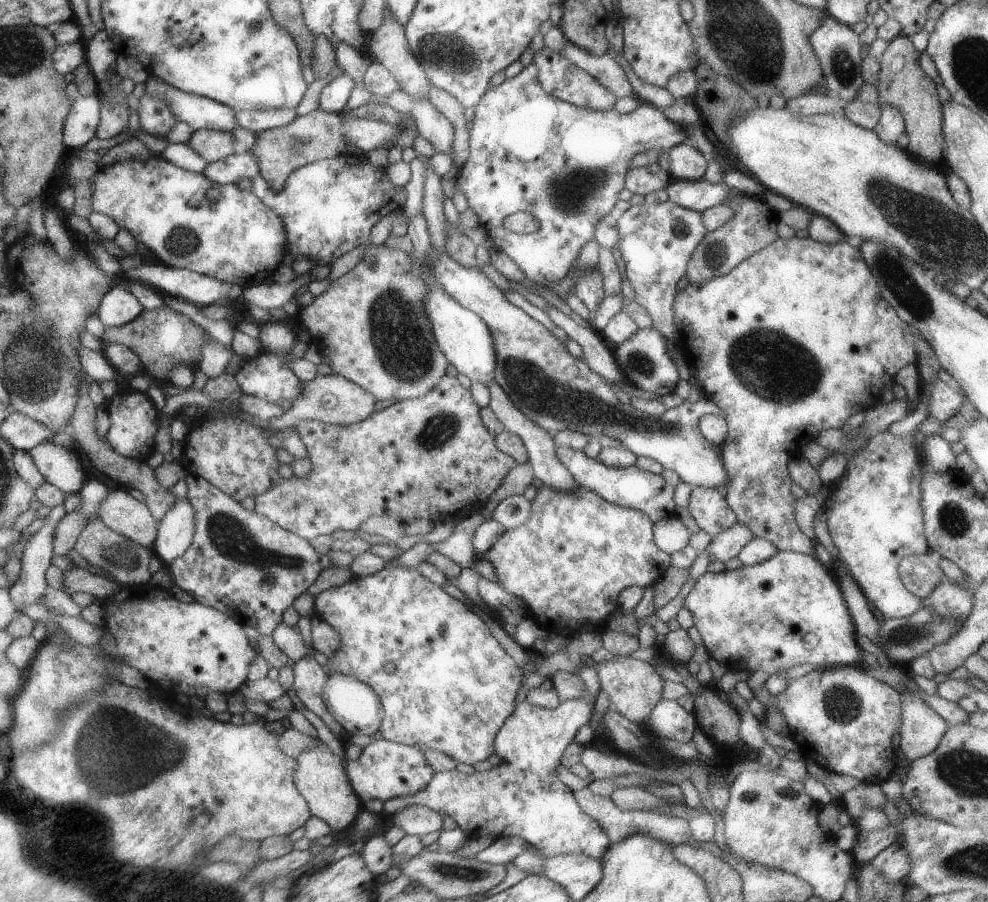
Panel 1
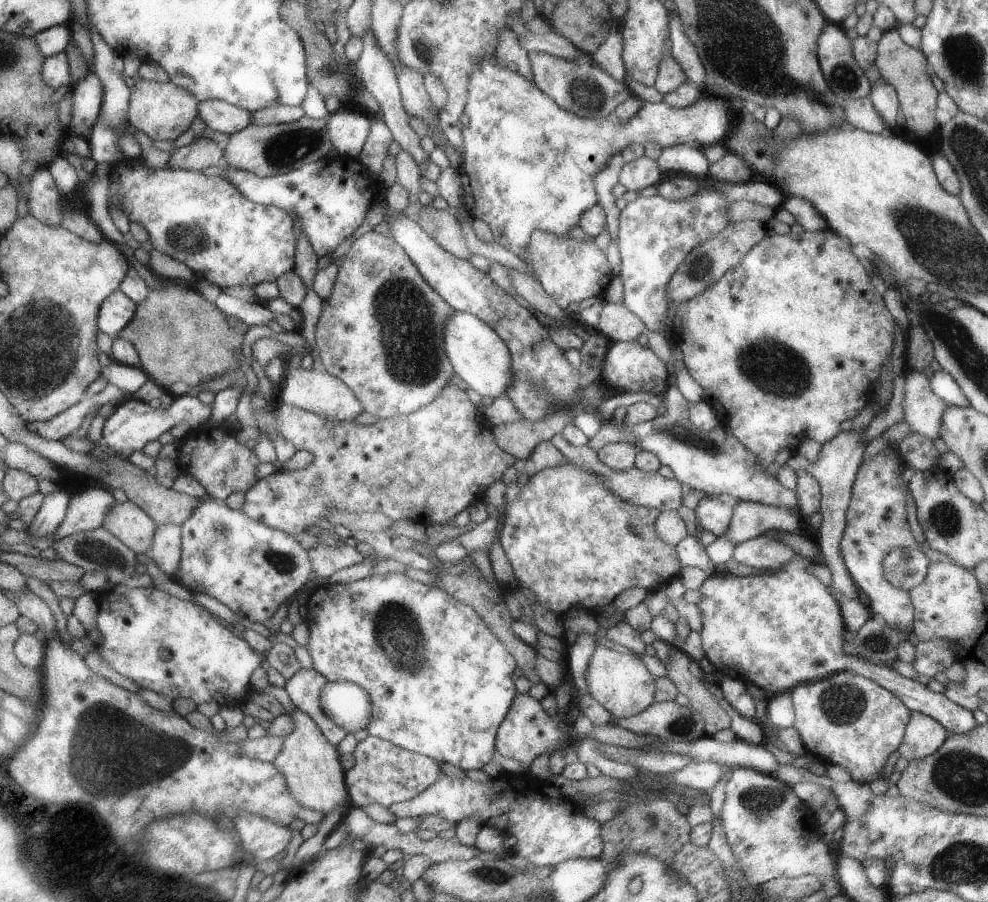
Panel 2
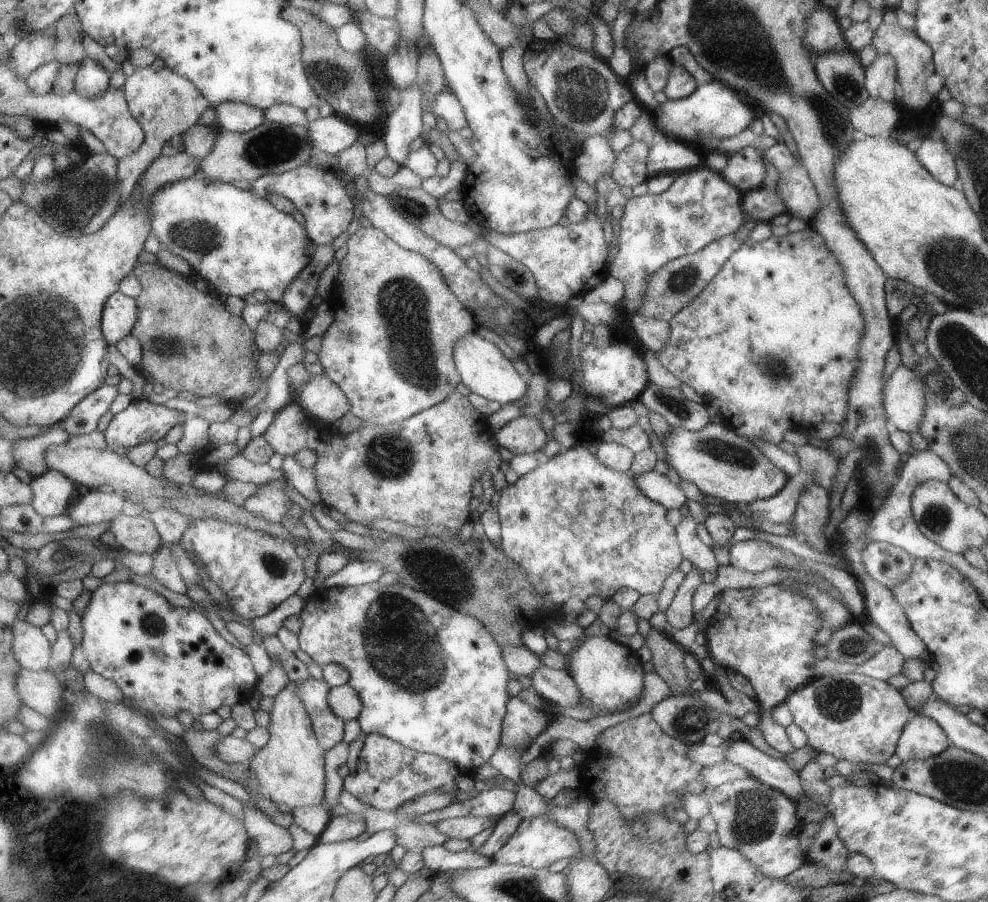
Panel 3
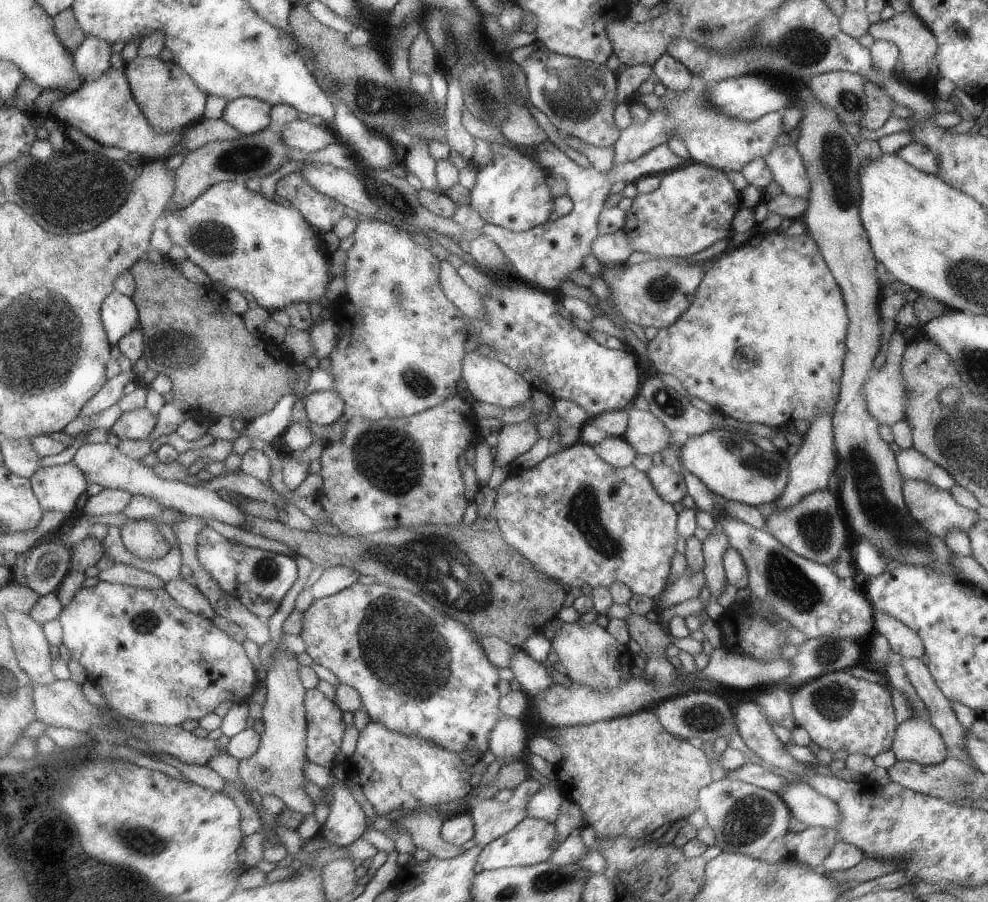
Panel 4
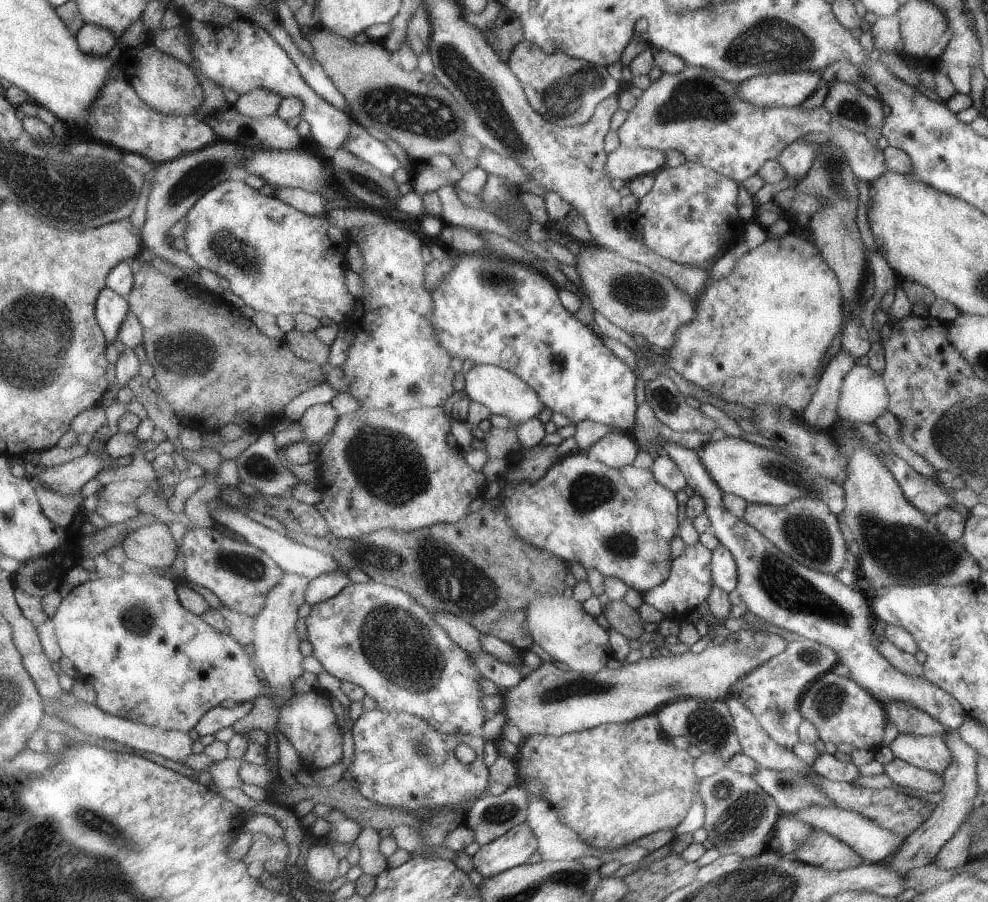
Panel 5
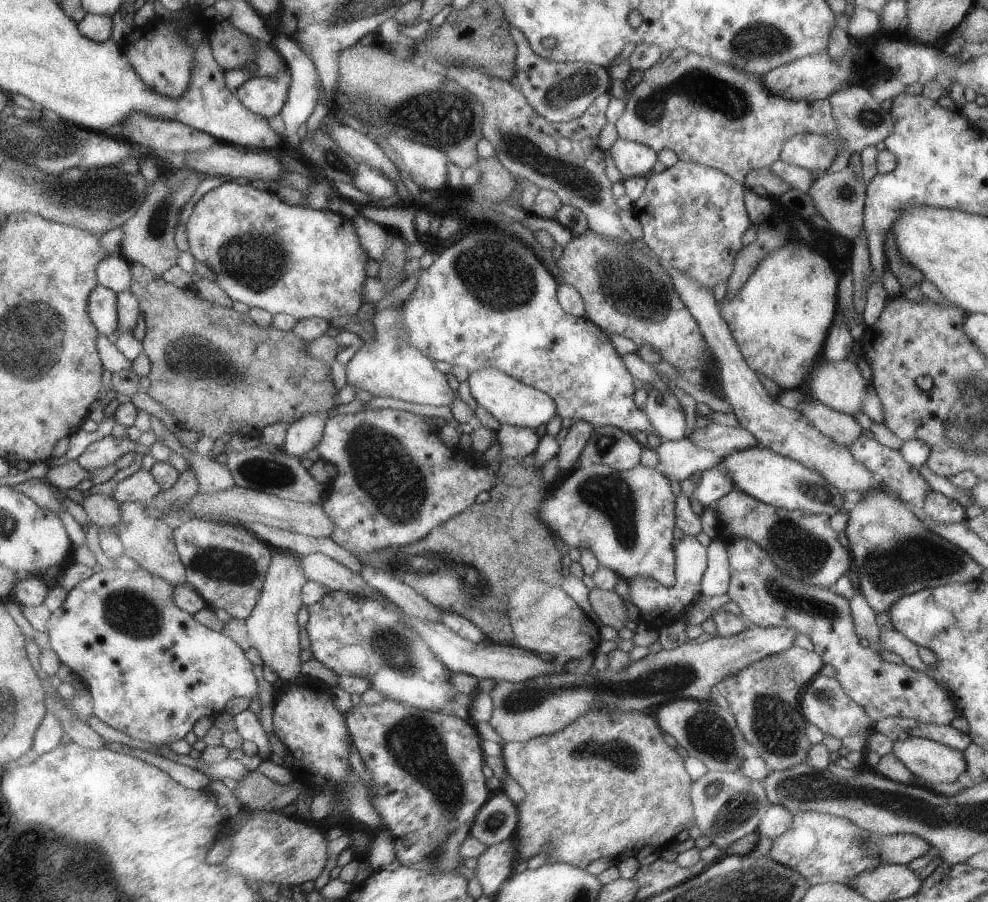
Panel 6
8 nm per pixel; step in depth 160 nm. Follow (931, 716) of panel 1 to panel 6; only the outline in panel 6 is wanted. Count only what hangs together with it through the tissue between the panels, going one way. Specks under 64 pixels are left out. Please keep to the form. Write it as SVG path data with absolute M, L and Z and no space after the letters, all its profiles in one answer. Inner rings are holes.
M931 739L894 741L892 753L922 784L953 783L966 771L964 752Z

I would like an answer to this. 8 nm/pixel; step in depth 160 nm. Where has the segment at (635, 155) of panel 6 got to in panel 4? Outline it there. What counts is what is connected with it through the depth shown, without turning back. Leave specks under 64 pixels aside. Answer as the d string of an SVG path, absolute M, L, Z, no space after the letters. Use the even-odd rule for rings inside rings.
M463 106L463 125L473 136L483 138L490 142L508 143L512 148L518 147L527 155L532 155L535 161L546 169L548 174L558 175L567 182L567 195L572 199L574 208L565 217L556 221L546 221L527 231L514 232L504 227L486 223L479 232L492 239L502 252L510 259L518 276L537 289L561 295L560 284L568 280L571 272L583 268L585 257L592 255L592 243L600 236L598 230L599 216L603 211L604 202L610 194L610 187L620 180L626 184L634 183L639 178L654 173L667 173L688 164L684 159L670 150L668 143L658 145L651 151L644 153L640 158L614 165L608 172L601 173L593 168L583 168L572 161L564 152L560 151L551 141L546 141L538 147L514 145L506 140L500 128L486 125L477 119L466 107Z

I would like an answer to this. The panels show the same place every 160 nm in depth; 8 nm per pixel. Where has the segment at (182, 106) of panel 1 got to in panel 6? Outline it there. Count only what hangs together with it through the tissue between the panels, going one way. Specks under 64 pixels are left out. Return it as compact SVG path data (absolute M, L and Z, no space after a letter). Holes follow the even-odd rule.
M280 72L276 76L254 77L247 81L237 96L253 112L272 118L284 111L292 90L292 72Z

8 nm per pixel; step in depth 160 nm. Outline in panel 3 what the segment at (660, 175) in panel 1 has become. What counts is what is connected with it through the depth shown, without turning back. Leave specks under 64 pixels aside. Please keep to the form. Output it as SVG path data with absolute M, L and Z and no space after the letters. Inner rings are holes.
M633 138L633 141L617 154L611 177L620 186L634 189L645 183L650 174L647 171L649 146Z

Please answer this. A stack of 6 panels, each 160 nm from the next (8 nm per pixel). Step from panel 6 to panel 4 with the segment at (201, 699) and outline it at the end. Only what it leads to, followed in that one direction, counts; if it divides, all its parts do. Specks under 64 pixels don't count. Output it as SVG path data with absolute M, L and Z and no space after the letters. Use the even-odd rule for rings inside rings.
M100 580L96 586L82 589L60 619L65 628L65 644L72 656L104 689L108 706L134 722L174 726L186 720L201 721L224 702L249 702L263 683L258 680L259 668L245 643L231 637L211 618L181 605L166 587L141 589Z

